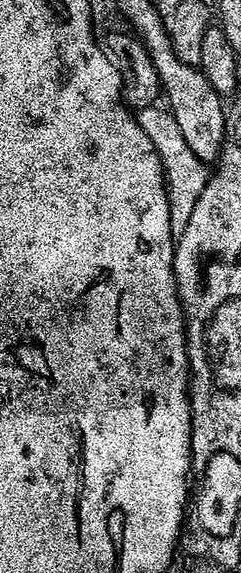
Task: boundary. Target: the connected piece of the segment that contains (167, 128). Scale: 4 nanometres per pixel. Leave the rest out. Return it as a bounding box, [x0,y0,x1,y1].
[136,104,207,232]

